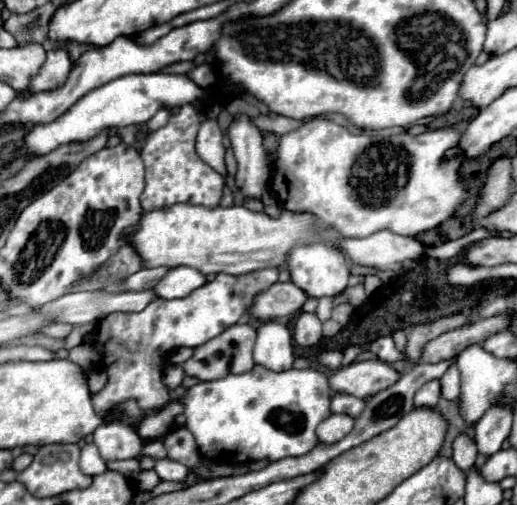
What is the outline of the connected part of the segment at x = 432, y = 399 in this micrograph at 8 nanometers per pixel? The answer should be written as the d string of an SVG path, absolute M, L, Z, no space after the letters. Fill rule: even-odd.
M428 381L428 383L414 395L414 407L436 409L438 399L440 399L440 383L438 383L438 381Z

